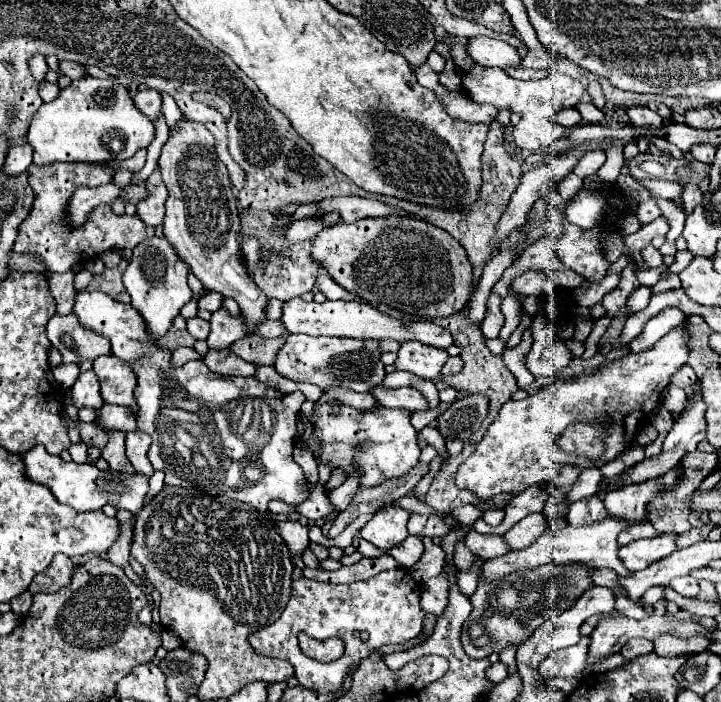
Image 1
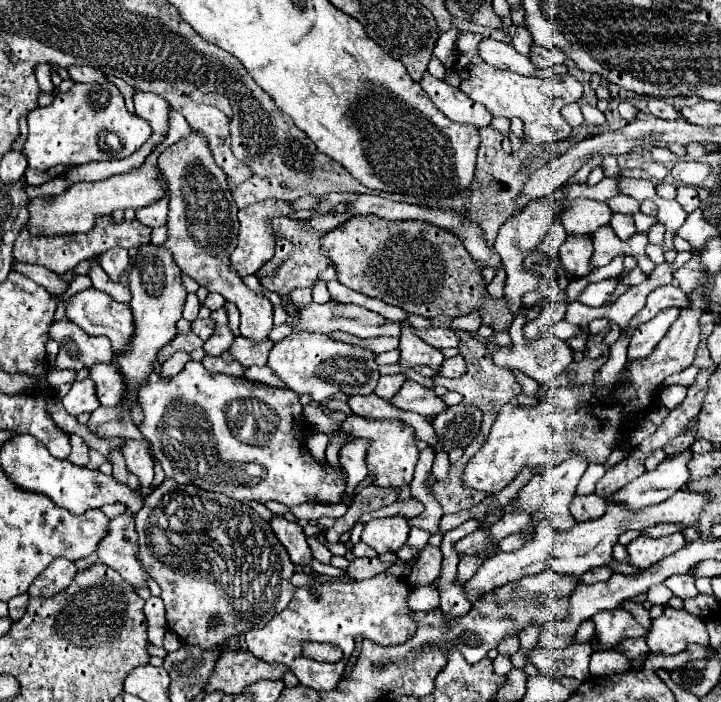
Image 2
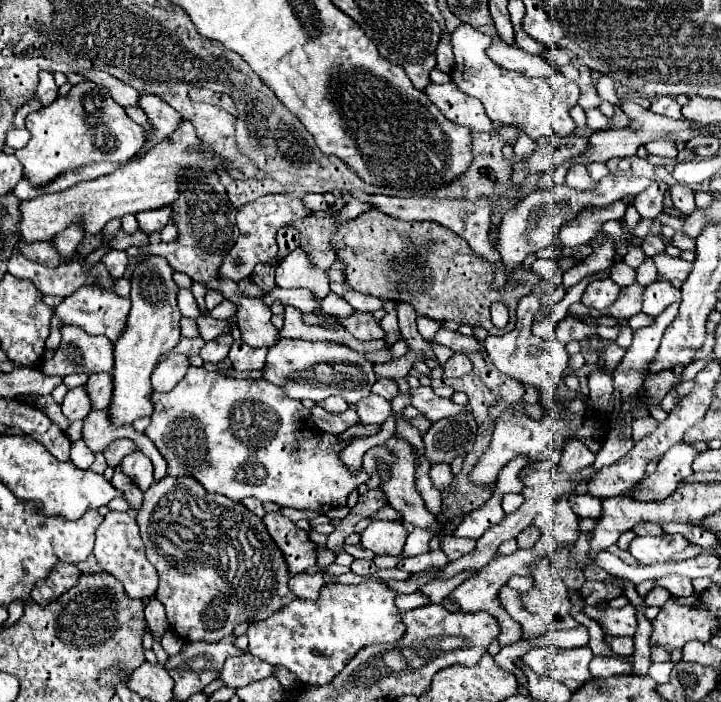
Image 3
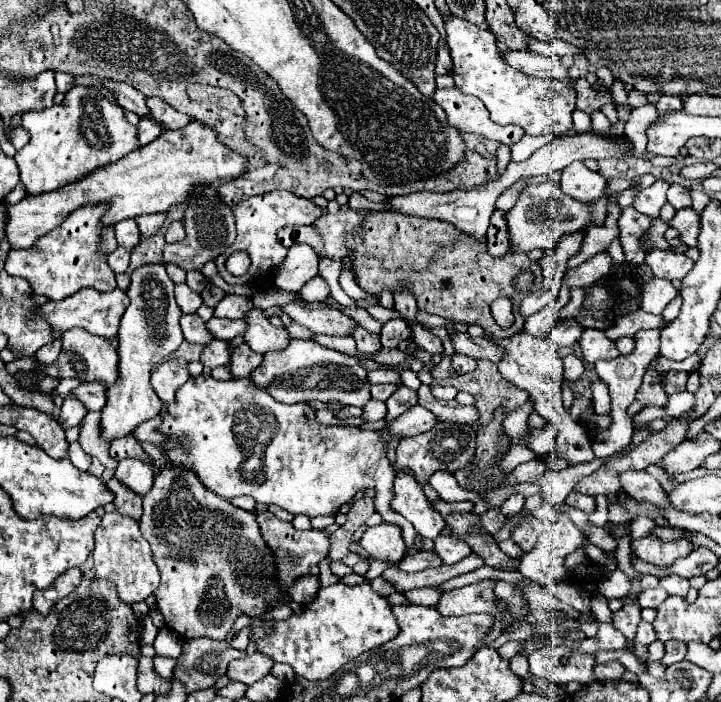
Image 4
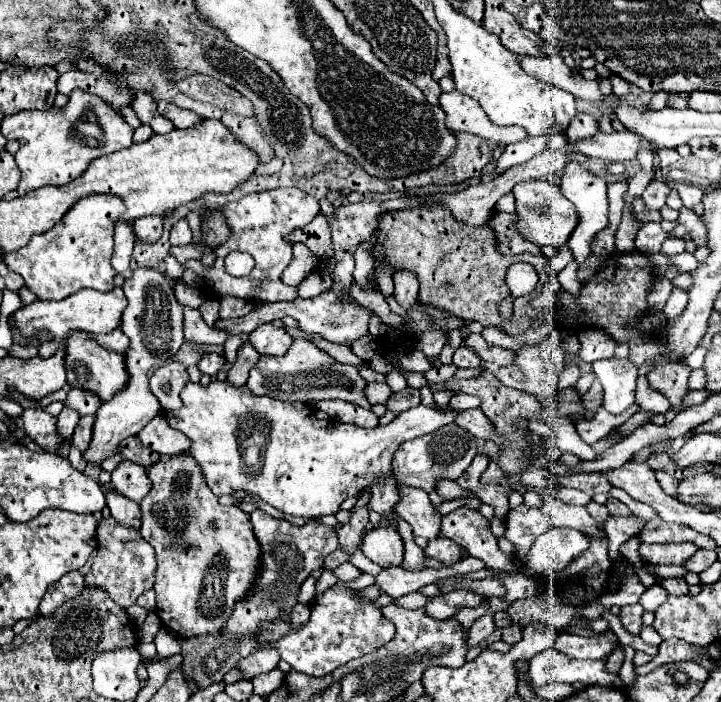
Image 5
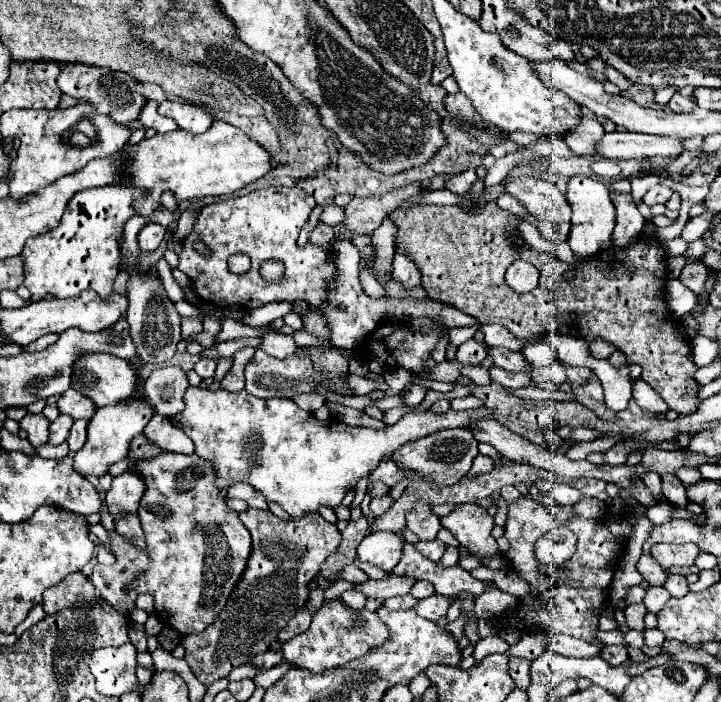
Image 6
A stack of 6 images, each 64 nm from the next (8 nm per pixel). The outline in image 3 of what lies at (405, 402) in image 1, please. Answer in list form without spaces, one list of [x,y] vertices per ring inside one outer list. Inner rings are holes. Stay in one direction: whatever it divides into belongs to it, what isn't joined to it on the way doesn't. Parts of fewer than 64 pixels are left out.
[[[397,378],[395,381],[398,382],[400,392],[412,394],[412,406],[420,408],[420,412],[424,412],[430,422],[436,422],[436,420],[442,420],[442,418],[452,418],[452,416],[456,416],[456,414],[468,412],[466,406],[458,406],[458,404],[454,404],[452,400],[438,398],[438,396],[432,392],[432,388],[420,386],[420,388],[416,388],[416,390],[410,390],[404,378]]]

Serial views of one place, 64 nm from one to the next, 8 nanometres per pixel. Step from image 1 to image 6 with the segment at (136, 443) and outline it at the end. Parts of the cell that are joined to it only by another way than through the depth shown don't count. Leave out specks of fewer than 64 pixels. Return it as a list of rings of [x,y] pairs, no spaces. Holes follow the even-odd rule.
[[[126,470],[122,476],[114,478],[112,488],[106,492],[108,512],[112,514],[112,518],[136,514],[142,494],[144,494],[144,482],[132,470]]]

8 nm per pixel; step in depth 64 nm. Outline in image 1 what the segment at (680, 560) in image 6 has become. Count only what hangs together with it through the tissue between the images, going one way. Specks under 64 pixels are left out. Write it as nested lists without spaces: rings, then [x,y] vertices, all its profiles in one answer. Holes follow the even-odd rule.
[[[660,534],[654,538],[642,538],[642,540],[630,542],[628,546],[622,546],[618,556],[630,572],[644,570],[652,562],[672,554],[676,550],[676,538],[678,534]]]

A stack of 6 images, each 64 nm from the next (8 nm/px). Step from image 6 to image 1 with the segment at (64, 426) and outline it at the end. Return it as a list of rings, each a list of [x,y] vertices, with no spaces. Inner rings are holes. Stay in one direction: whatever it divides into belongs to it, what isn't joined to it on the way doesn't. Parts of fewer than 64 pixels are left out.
[[[90,370],[82,372],[78,376],[78,380],[74,382],[74,386],[70,390],[70,396],[66,398],[66,404],[76,406],[78,410],[86,408],[86,406],[98,410],[104,402],[100,398],[100,384],[96,380],[96,374],[92,374]]]

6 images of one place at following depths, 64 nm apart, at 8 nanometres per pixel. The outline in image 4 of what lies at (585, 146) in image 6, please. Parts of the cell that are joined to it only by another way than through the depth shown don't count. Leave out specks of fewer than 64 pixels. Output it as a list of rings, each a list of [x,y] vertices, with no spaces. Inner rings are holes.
[[[576,110],[574,116],[572,116],[572,120],[574,120],[572,132],[592,132],[592,120],[590,120],[590,116],[586,112]]]

